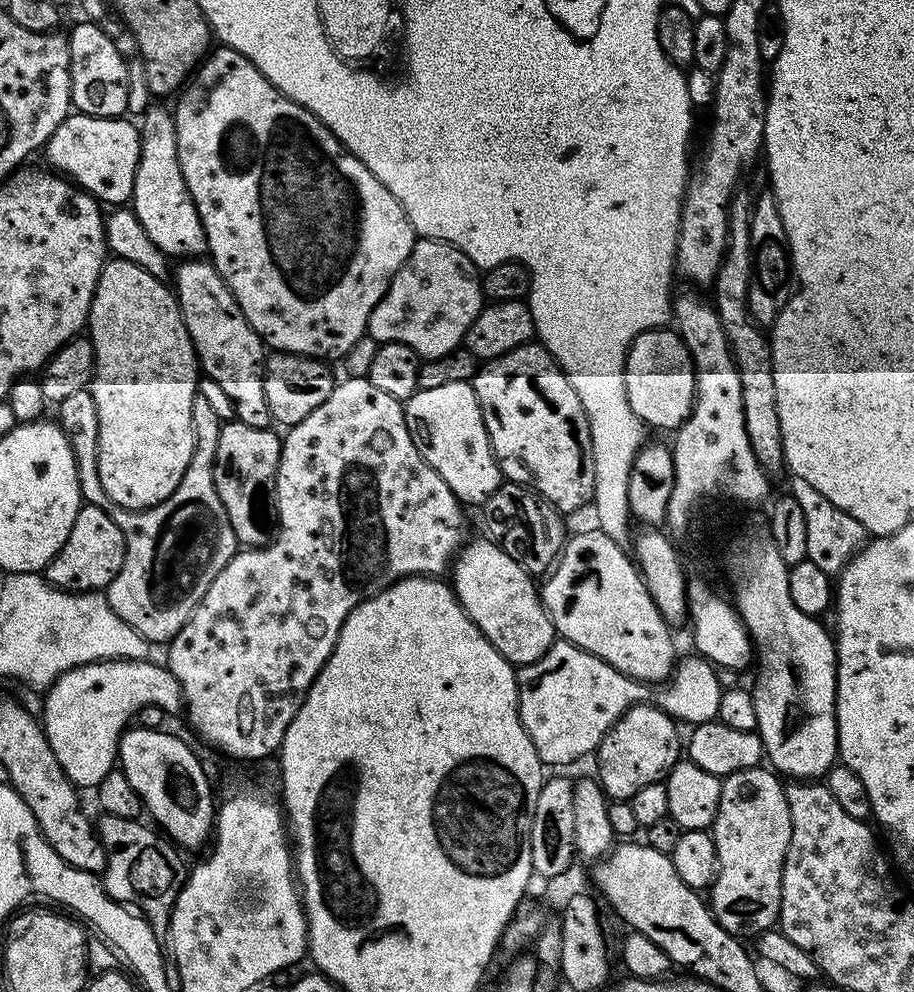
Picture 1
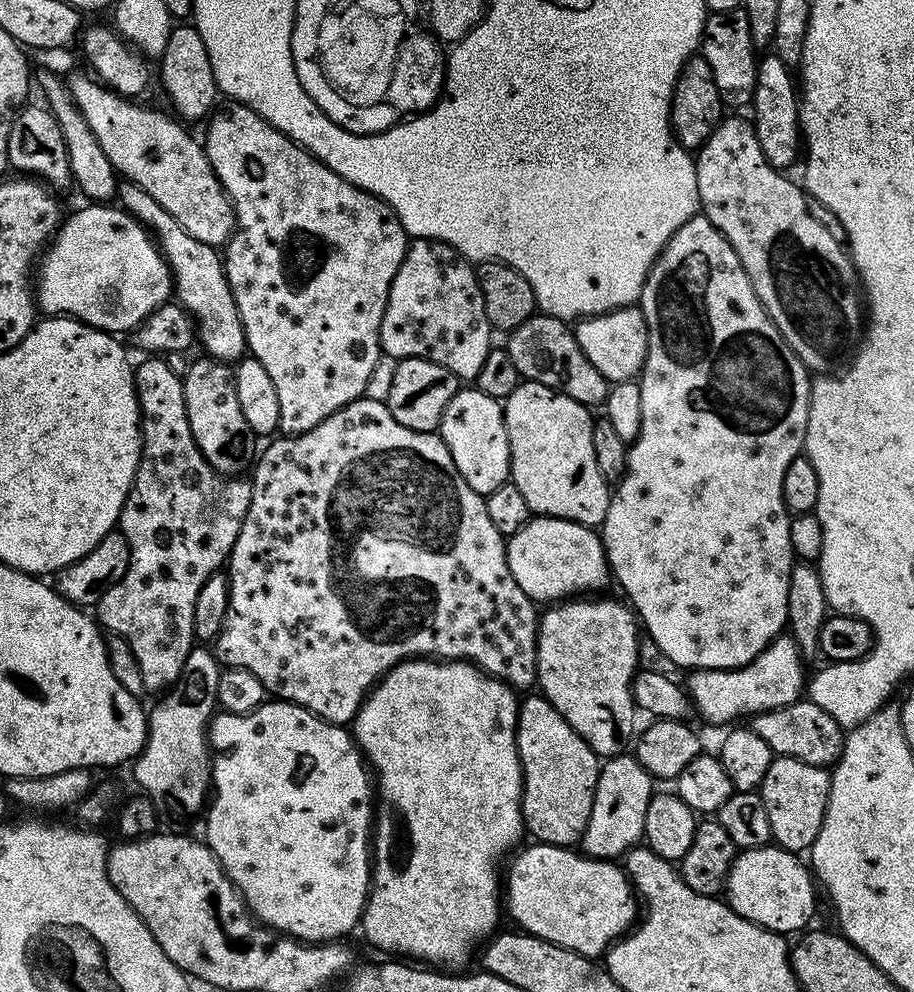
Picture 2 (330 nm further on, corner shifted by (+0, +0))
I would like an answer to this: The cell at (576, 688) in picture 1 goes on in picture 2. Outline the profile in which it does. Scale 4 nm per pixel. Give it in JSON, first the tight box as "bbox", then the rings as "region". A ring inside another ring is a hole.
{"bbox":[686,634,806,725],"region":[[[781,634],[773,640],[772,645],[768,647],[766,650],[762,650],[762,654],[758,654],[758,658],[754,658],[752,663],[748,664],[744,668],[697,668],[695,671],[691,673],[692,676],[688,680],[688,684],[686,683],[686,691],[690,697],[690,704],[693,709],[696,708],[700,711],[700,716],[704,720],[709,720],[712,724],[728,724],[731,725],[733,722],[731,720],[736,720],[739,716],[745,716],[745,718],[751,718],[756,715],[757,712],[769,712],[770,710],[774,710],[775,708],[781,708],[782,706],[786,706],[787,704],[793,704],[795,700],[801,699],[802,693],[806,688],[806,676],[804,680],[804,663],[806,663],[805,657],[802,655],[800,648],[796,645],[795,640],[792,639],[791,635]]]}

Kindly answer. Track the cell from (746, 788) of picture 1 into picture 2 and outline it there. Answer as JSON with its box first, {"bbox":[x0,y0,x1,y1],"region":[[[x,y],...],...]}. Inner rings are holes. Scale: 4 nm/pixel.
{"bbox":[758,756,831,854],"region":[[[776,756],[773,759],[758,791],[770,814],[772,839],[779,847],[797,854],[803,853],[803,848],[804,851],[811,849],[814,838],[818,838],[818,830],[822,830],[822,818],[826,814],[831,785],[828,768],[810,766],[789,756]]]}

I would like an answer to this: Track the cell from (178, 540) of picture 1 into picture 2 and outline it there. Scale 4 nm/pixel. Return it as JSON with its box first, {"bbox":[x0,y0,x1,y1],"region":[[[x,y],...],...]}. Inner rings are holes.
{"bbox":[94,358,252,693],"region":[[[144,358],[134,368],[136,397],[140,403],[142,443],[140,465],[122,506],[118,525],[130,546],[130,566],[126,574],[106,594],[94,612],[99,623],[111,635],[121,636],[128,642],[138,666],[142,670],[145,693],[163,693],[180,679],[188,655],[194,651],[194,606],[202,586],[209,576],[225,567],[238,530],[250,510],[252,485],[244,478],[225,478],[218,475],[206,462],[194,442],[184,405],[184,385],[181,377],[170,370],[167,359]]]}

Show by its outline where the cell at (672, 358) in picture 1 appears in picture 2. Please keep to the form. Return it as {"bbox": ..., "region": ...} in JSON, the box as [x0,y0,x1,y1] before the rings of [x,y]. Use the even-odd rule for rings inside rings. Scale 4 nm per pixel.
{"bbox":[575,307,648,382],"region":[[[639,307],[619,308],[605,316],[590,316],[575,325],[576,341],[582,346],[582,354],[598,366],[600,373],[609,382],[636,380],[644,370],[648,353],[648,327]]]}

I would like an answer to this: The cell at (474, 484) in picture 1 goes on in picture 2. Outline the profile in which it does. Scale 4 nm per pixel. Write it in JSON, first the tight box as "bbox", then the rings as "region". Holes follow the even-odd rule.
{"bbox":[438,386,512,497],"region":[[[475,386],[461,387],[442,414],[438,434],[446,442],[450,458],[454,458],[454,466],[458,466],[458,474],[462,474],[470,490],[485,497],[498,490],[498,486],[509,483],[512,455],[501,401]]]}

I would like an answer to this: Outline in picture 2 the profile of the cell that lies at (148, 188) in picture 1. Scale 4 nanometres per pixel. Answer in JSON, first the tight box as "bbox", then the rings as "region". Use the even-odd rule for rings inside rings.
{"bbox":[158,26,218,121],"region":[[[195,26],[173,27],[166,48],[158,57],[158,63],[160,63],[160,80],[164,83],[164,92],[172,103],[171,111],[181,121],[200,119],[203,121],[217,107],[218,89],[214,70],[210,70],[210,54],[206,54],[206,42],[202,42],[202,34],[198,34]]]}

